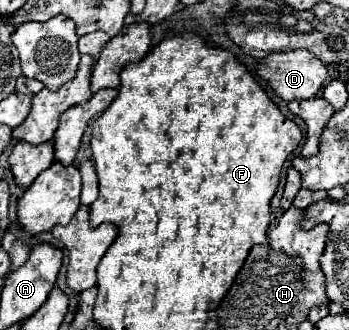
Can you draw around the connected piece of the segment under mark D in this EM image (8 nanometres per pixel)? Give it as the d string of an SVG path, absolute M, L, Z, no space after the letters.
M289 50L289 52L269 54L265 60L261 60L261 66L257 72L261 78L269 80L271 88L285 102L315 98L319 94L319 90L323 88L323 84L327 82L327 76L329 76L327 66L315 54L309 54L309 50Z

